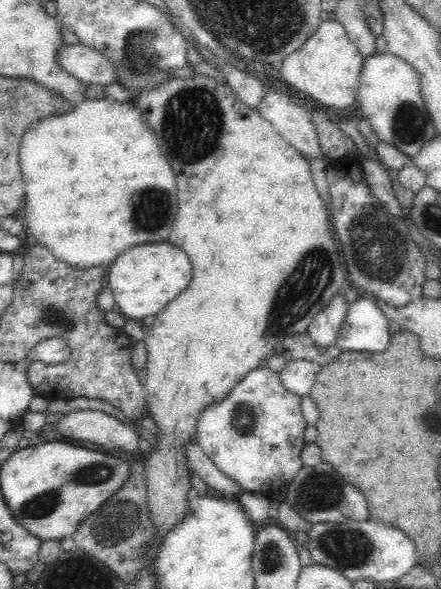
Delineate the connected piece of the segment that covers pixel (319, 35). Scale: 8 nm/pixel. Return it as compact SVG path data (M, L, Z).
M331 16L321 22L299 50L288 54L273 69L273 74L277 82L289 86L295 94L305 94L305 98L314 104L345 108L356 99L364 59L356 44L346 35L343 25Z

